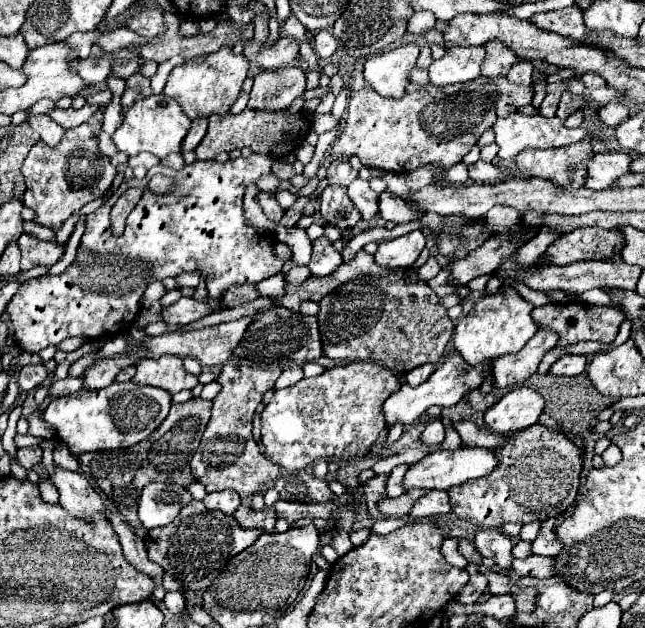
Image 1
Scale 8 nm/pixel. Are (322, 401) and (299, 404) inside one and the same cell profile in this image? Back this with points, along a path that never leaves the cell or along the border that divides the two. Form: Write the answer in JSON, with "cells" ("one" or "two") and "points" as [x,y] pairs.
{"cells":"one","points":[[311,399]]}

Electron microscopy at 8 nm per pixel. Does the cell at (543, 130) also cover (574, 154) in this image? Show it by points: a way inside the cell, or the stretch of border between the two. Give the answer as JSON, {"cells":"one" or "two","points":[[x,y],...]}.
{"cells":"two","points":[[514,160],[526,148],[559,148],[588,138]]}

